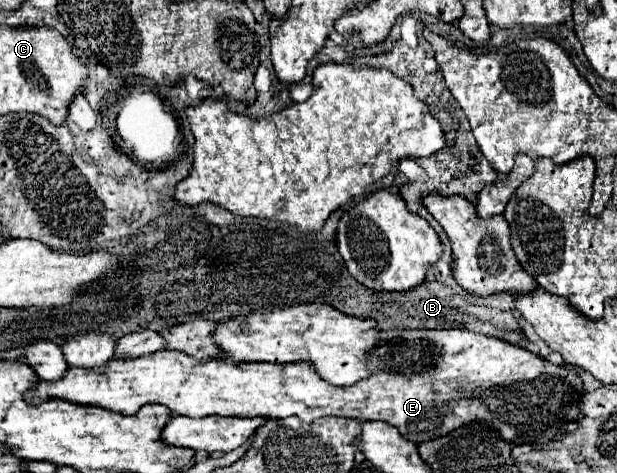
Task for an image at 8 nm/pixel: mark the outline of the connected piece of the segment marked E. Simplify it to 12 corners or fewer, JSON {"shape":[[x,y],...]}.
{"shape":[[461,328],[403,330],[371,376],[159,350],[39,380],[135,414],[383,420],[415,444],[473,422],[551,448],[567,366]]}

